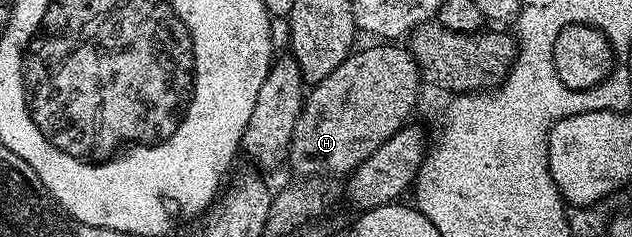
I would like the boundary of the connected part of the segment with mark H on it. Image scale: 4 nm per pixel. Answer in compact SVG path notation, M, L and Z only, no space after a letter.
M378 41L375 47L355 49L350 56L324 81L313 84L309 88L302 104L302 112L296 121L296 129L292 133L292 145L290 146L289 166L294 166L295 176L298 177L322 177L318 175L342 175L349 176L363 161L372 157L384 141L393 137L401 127L407 126L410 114L418 103L418 86L423 86L422 72L418 69L418 63L405 46L394 41Z

